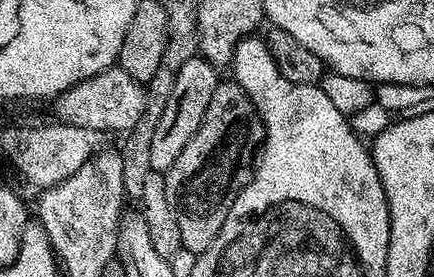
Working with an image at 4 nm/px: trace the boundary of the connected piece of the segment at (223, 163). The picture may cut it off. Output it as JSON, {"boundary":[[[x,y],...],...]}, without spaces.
{"boundary":[[[224,78],[217,89],[213,89],[213,98],[205,109],[205,117],[201,117],[201,125],[197,125],[197,133],[189,137],[185,149],[181,149],[177,161],[173,161],[165,173],[165,197],[169,197],[173,217],[177,217],[177,229],[181,229],[182,250],[191,251],[198,257],[213,245],[217,233],[221,233],[221,225],[225,225],[225,217],[229,217],[229,209],[233,209],[233,201],[237,201],[241,189],[251,179],[253,160],[263,146],[264,134],[261,117],[245,89],[241,89],[234,78]]]}

